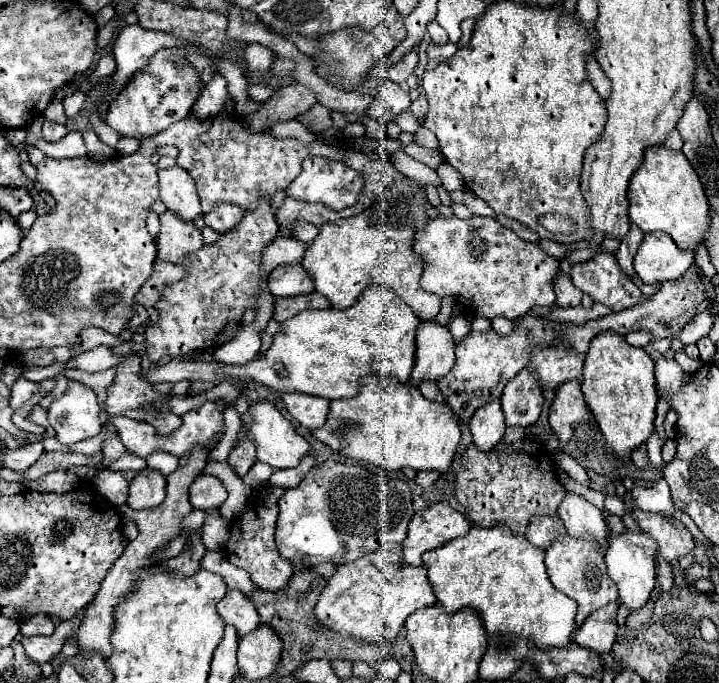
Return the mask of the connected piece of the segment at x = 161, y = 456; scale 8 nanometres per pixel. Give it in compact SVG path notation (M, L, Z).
M152 453L152 457L146 457L148 467L156 469L165 476L170 475L179 465L179 458L172 457L172 453Z

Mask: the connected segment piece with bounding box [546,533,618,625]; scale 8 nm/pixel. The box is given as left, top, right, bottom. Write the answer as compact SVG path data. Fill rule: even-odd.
M562 533L556 541L552 541L552 547L546 549L546 567L552 585L568 597L576 599L576 625L582 625L592 611L604 607L606 603L618 601L616 583L606 575L604 555L600 553L600 549L596 549L596 545L592 545L592 541L588 541L588 537L568 537L568 533Z

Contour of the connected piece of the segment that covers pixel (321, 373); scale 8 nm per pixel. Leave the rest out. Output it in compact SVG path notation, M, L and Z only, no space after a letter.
M368 287L356 303L348 309L310 309L298 313L296 317L280 323L280 331L274 337L274 343L264 359L250 361L246 365L224 365L224 363L200 363L170 361L162 367L144 373L150 383L158 381L214 381L220 383L224 377L234 379L254 379L278 391L308 393L326 399L354 397L360 387L360 377L370 373L384 373L398 377L402 383L410 381L416 355L416 327L420 319L414 315L410 305L400 301L396 293L388 287Z

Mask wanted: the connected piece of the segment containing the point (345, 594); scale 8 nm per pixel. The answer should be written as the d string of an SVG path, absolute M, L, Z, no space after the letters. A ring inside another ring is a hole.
M388 543L356 561L338 565L338 571L328 579L328 585L320 593L314 611L318 621L332 631L362 637L366 643L378 643L394 639L410 613L434 603L436 597L426 579L424 565L408 565L402 555L402 543Z

